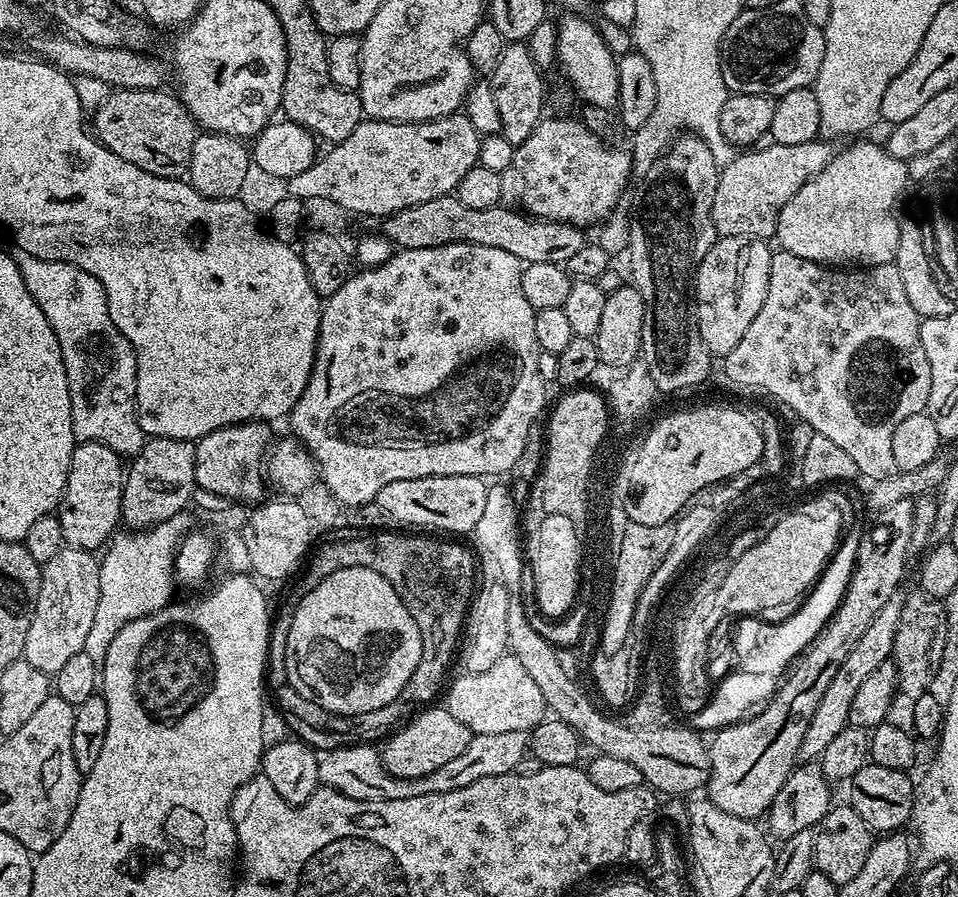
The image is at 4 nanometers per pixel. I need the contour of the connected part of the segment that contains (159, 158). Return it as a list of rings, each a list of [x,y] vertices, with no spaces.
[[[160,88],[126,89],[113,91],[94,109],[94,117],[90,120],[94,135],[100,143],[107,146],[118,158],[126,158],[134,166],[146,170],[155,176],[175,180],[183,177],[190,166],[190,158],[194,154],[194,142],[198,135],[198,125],[188,113],[179,95],[164,92]]]

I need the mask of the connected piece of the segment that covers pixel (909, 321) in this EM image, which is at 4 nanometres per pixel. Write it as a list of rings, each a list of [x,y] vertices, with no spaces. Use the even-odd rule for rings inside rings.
[[[783,250],[773,251],[770,258],[770,282],[766,286],[766,298],[762,301],[762,310],[750,322],[750,330],[742,334],[742,342],[730,350],[728,356],[723,357],[724,376],[732,384],[740,388],[753,388],[756,392],[765,392],[773,396],[780,404],[785,404],[796,418],[809,424],[815,435],[830,438],[850,458],[854,458],[854,466],[858,466],[860,476],[869,480],[881,480],[883,476],[890,476],[897,471],[894,462],[894,430],[898,430],[904,419],[910,414],[925,411],[930,398],[930,362],[926,358],[926,350],[922,350],[920,337],[920,316],[914,314],[914,306],[906,299],[906,290],[902,287],[902,277],[898,275],[895,263],[877,264],[867,270],[837,270],[832,266],[815,264],[806,258],[798,258],[798,254],[790,254]]]

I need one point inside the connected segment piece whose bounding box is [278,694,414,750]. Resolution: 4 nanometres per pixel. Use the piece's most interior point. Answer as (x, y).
(322, 729)

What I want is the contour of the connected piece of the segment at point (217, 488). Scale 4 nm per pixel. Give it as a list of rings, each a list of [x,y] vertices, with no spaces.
[[[248,420],[245,424],[219,428],[195,441],[197,489],[213,496],[224,496],[230,502],[241,500],[251,505],[263,501],[266,496],[266,457],[273,439],[268,428],[271,427],[263,420]]]

